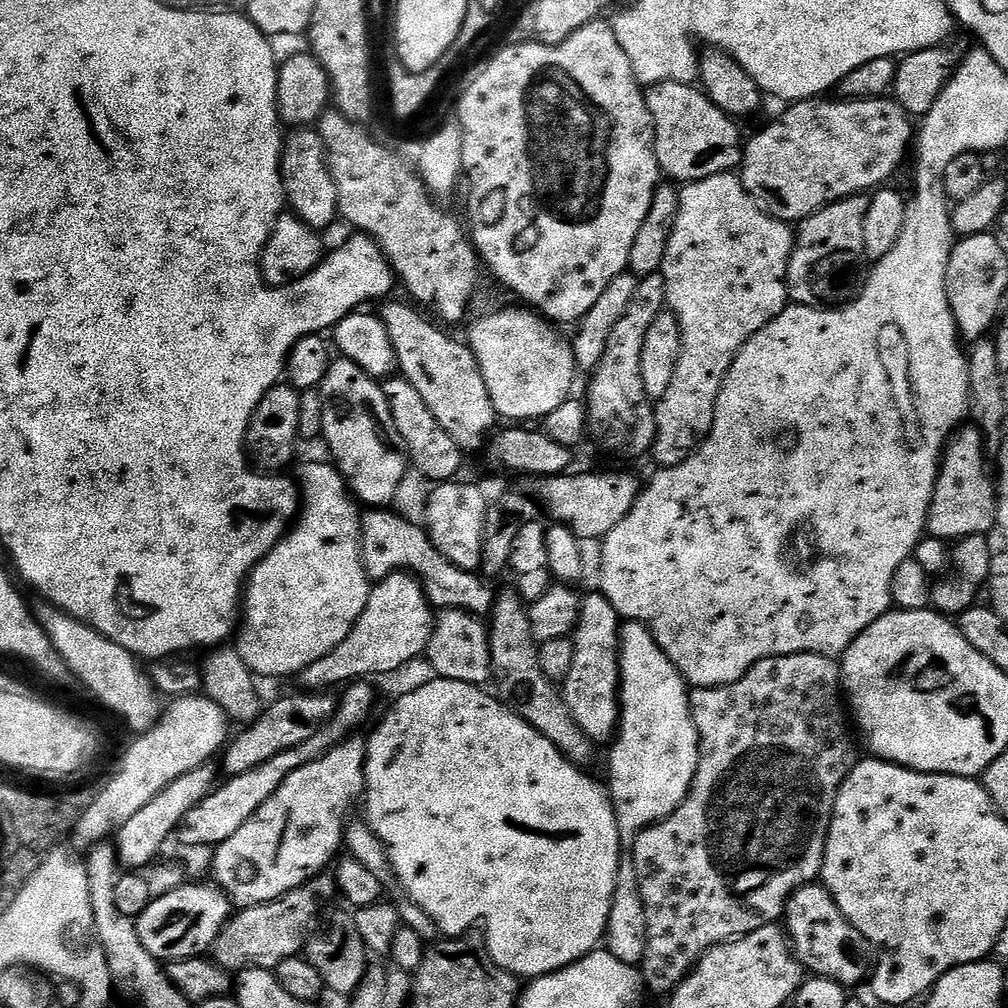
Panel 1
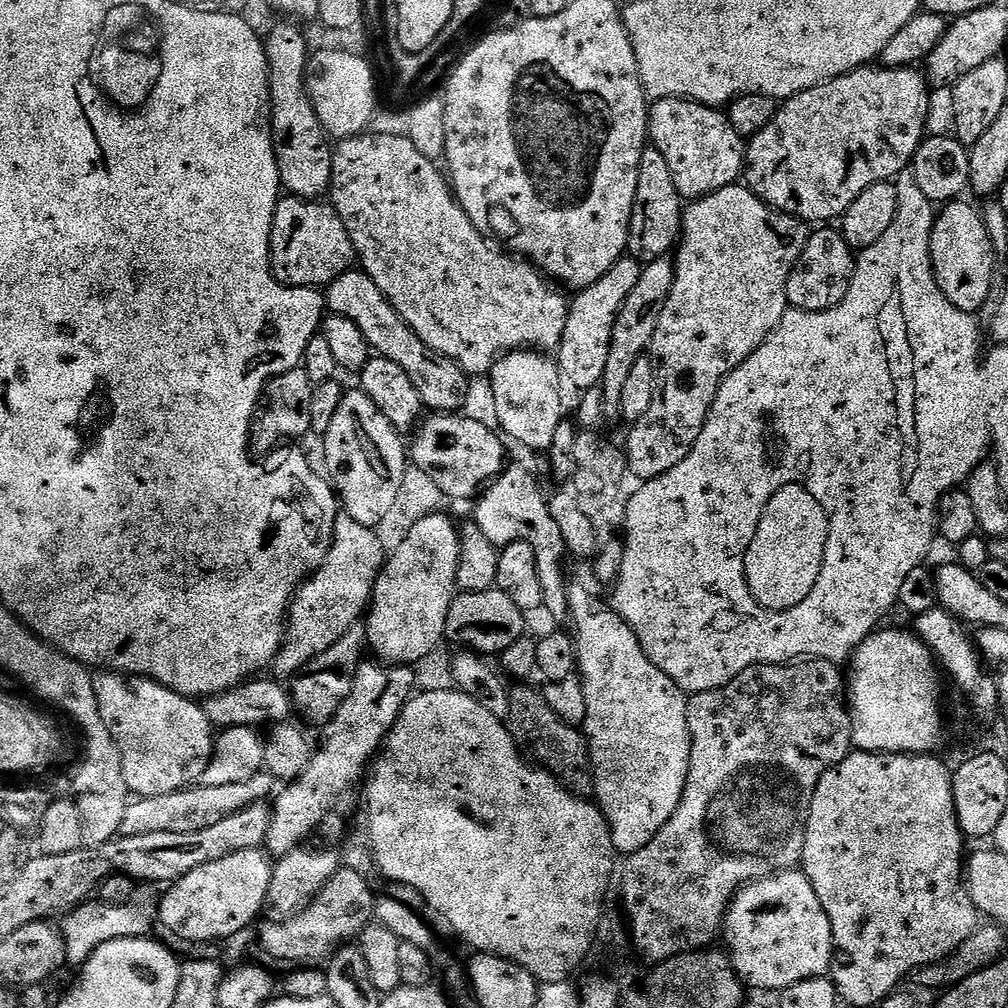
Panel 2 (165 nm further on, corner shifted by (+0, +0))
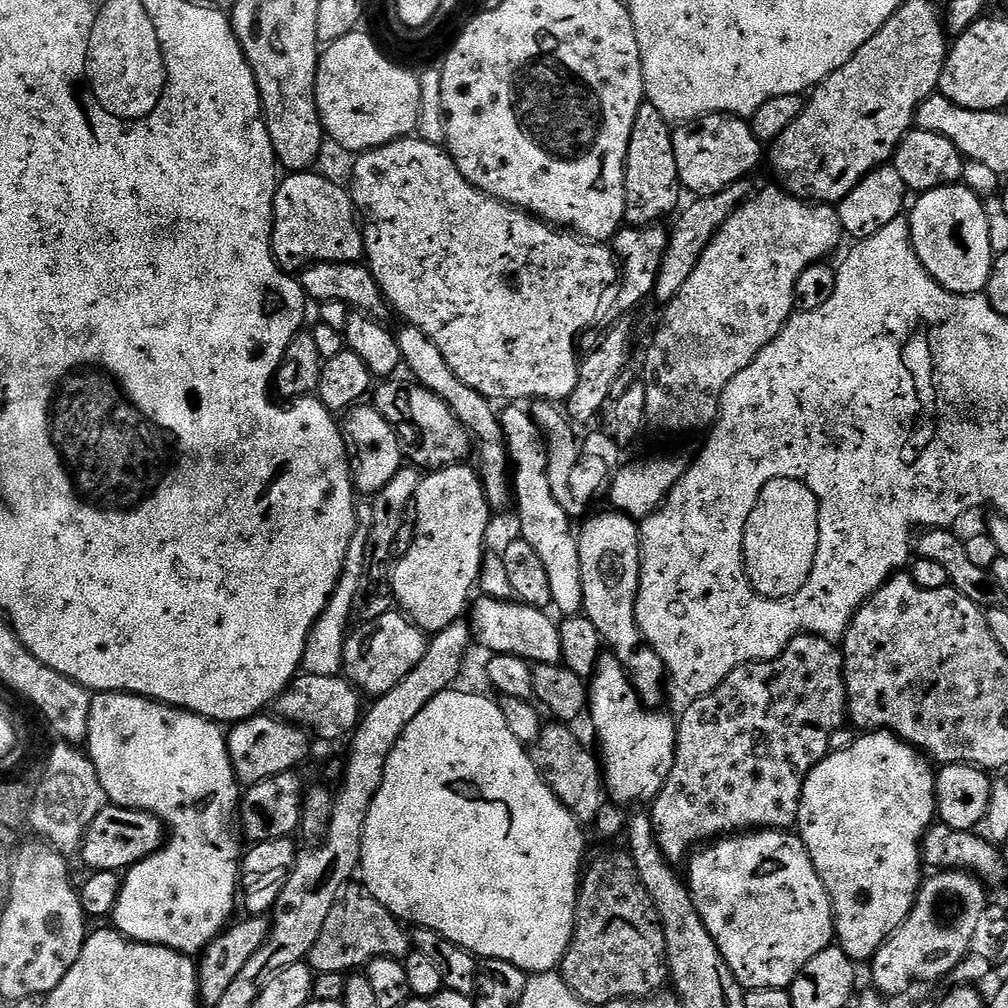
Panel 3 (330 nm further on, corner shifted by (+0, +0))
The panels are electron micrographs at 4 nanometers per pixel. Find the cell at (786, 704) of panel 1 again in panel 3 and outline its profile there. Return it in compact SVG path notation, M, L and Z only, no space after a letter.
M801 634L791 640L786 650L782 650L782 654L778 654L772 660L752 660L748 664L738 666L713 692L695 697L689 704L692 705L685 710L684 717L679 717L678 720L676 761L670 772L670 778L666 780L662 790L650 804L654 834L658 838L660 849L664 852L666 859L673 862L679 862L680 859L683 861L697 846L729 834L740 834L745 830L788 830L797 823L806 778L810 770L814 770L816 763L828 755L833 747L832 739L835 738L836 731L843 726L844 720L846 724L849 719L848 691L844 681L844 654L831 640L821 636Z

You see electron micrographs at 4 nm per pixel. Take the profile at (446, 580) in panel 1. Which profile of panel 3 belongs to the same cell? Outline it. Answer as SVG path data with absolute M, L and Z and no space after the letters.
M480 596L470 608L470 627L475 643L486 646L493 654L514 655L527 660L533 666L556 666L562 661L562 638L559 623L548 617L543 608L535 608L529 604L521 604L519 600L499 600L489 596Z

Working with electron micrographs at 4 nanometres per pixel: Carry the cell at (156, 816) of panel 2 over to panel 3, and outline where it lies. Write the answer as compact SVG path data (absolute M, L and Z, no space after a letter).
M106 806L90 822L90 826L84 835L84 842L78 849L78 856L84 859L85 869L101 872L123 873L142 862L150 854L154 854L166 843L166 825L154 814L143 812L137 808L117 808Z

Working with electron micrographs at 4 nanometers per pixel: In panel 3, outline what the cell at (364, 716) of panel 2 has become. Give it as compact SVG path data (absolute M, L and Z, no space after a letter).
M399 610L382 614L373 620L357 623L344 641L343 675L359 689L365 697L385 696L418 662L422 662L428 649L429 637L411 618Z

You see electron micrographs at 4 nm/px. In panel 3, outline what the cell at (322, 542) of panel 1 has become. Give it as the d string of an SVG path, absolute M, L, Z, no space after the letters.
M357 507L356 522L356 533L344 563L344 573L340 576L340 584L336 588L336 593L330 598L326 610L322 610L318 622L312 627L312 633L308 639L302 668L309 676L339 676L344 667L344 641L348 638L350 625L354 620L354 594L358 594L358 586L362 582L362 574L364 573L368 528L372 525L371 507Z

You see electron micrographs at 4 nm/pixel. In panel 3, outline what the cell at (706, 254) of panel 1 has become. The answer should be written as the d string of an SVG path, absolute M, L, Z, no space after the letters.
M779 186L764 188L759 192L760 189L749 196L740 207L730 214L730 218L726 218L724 225L716 231L710 246L706 246L698 266L694 266L694 274L690 274L686 286L682 286L682 290L673 300L667 301L665 308L668 309L665 310L664 317L660 320L660 329L652 336L652 345L648 348L648 357L644 360L642 383L646 390L646 421L651 427L653 424L660 432L702 431L701 433L703 433L705 430L711 429L716 422L716 415L720 412L722 393L726 390L726 386L730 386L731 380L738 374L742 374L742 370L746 370L746 366L750 366L750 362L754 362L754 358L758 358L760 351L783 330L785 322L794 315L796 283L802 270L806 270L812 264L827 261L828 255L840 244L840 236L842 237L840 214L833 205L802 200Z

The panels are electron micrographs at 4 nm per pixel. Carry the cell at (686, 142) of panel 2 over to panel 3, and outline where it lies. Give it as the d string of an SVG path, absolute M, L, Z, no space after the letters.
M727 114L703 116L697 120L681 123L673 131L674 158L678 158L678 178L685 189L693 193L693 197L713 196L729 188L734 182L751 177L752 171L760 164L762 145L758 138L754 138L752 125L747 119Z

